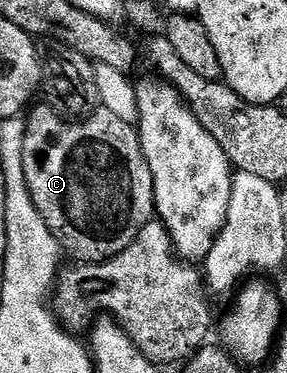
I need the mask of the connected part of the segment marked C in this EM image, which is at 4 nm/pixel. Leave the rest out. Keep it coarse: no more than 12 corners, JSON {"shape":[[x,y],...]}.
{"shape":[[34,105],[23,168],[39,216],[81,264],[155,218],[130,123]]}

